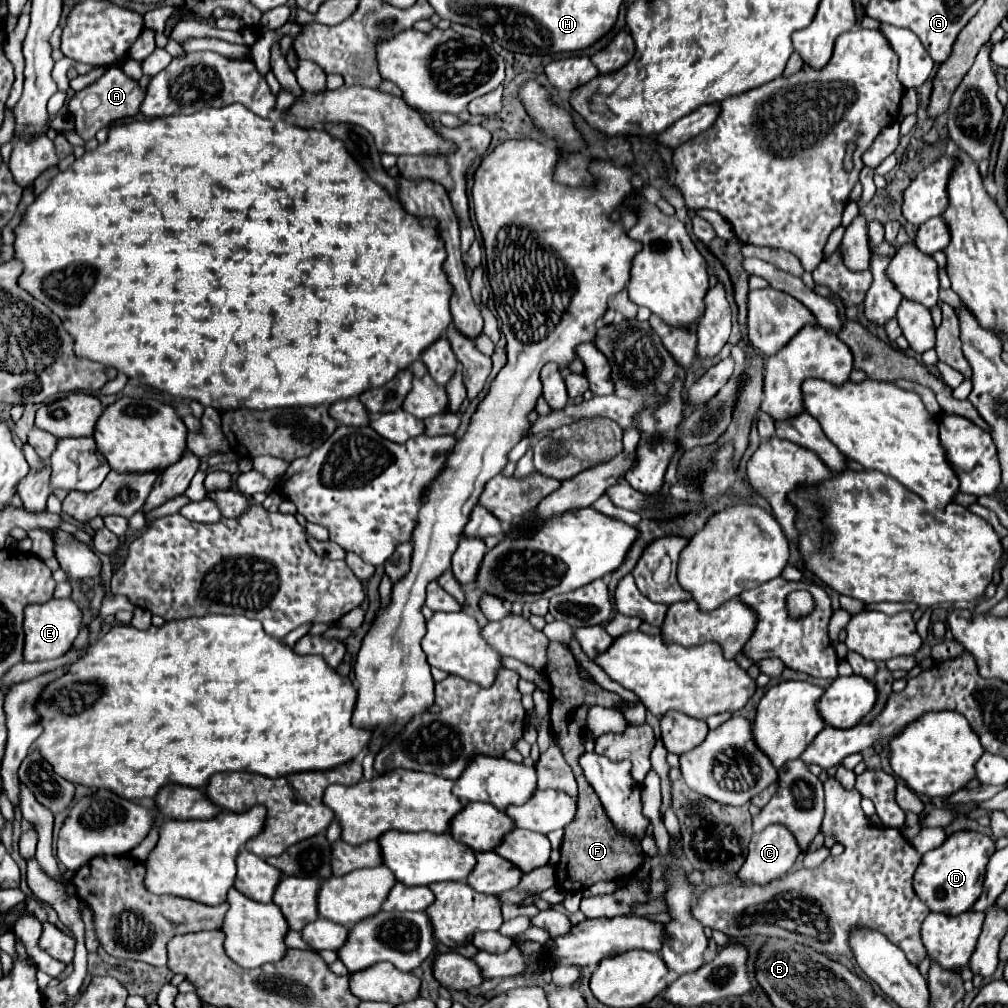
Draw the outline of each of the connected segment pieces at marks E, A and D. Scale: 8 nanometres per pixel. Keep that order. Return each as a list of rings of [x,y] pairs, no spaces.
[[[67,597],[67,599],[51,599],[43,605],[29,605],[25,607],[25,661],[45,661],[45,659],[57,659],[65,655],[73,641],[77,639],[83,625],[83,611],[79,605]]]
[[[107,69],[95,83],[87,85],[85,89],[77,91],[69,103],[67,111],[75,121],[75,131],[81,139],[93,139],[95,133],[113,123],[115,119],[125,119],[125,117],[135,117],[139,113],[139,107],[145,99],[145,91],[139,87],[139,81],[127,77],[123,69]]]
[[[957,831],[945,839],[945,843],[923,855],[915,873],[915,893],[931,909],[947,915],[965,913],[973,907],[983,891],[985,867],[995,853],[995,841],[989,835],[977,831]]]

